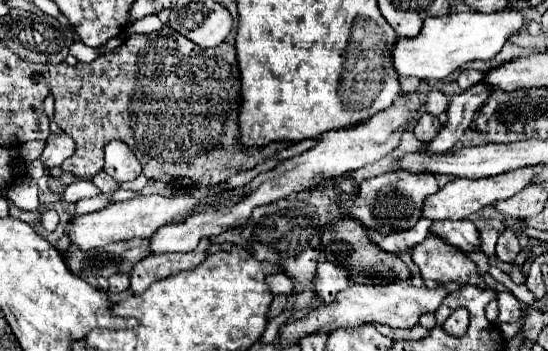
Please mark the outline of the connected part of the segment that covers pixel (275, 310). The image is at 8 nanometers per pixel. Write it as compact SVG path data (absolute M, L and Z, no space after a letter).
M277 294L275 298L273 298L273 304L271 304L271 310L269 310L269 314L267 314L267 320L273 320L275 316L279 316L283 310L285 310L285 306L287 306L287 296L285 294Z

